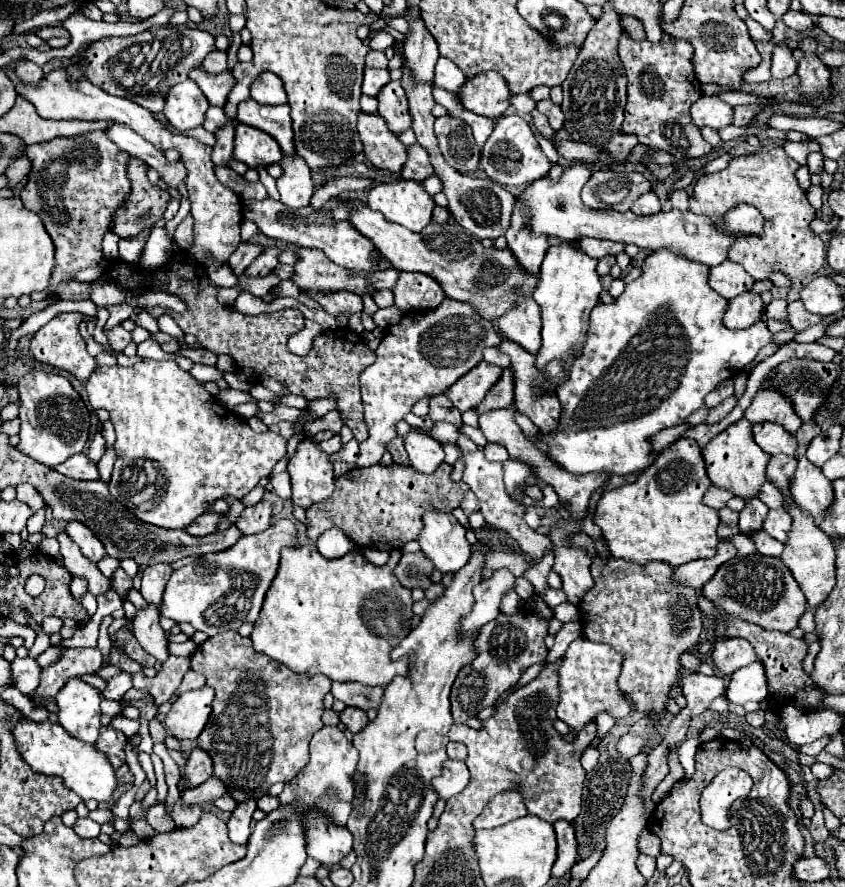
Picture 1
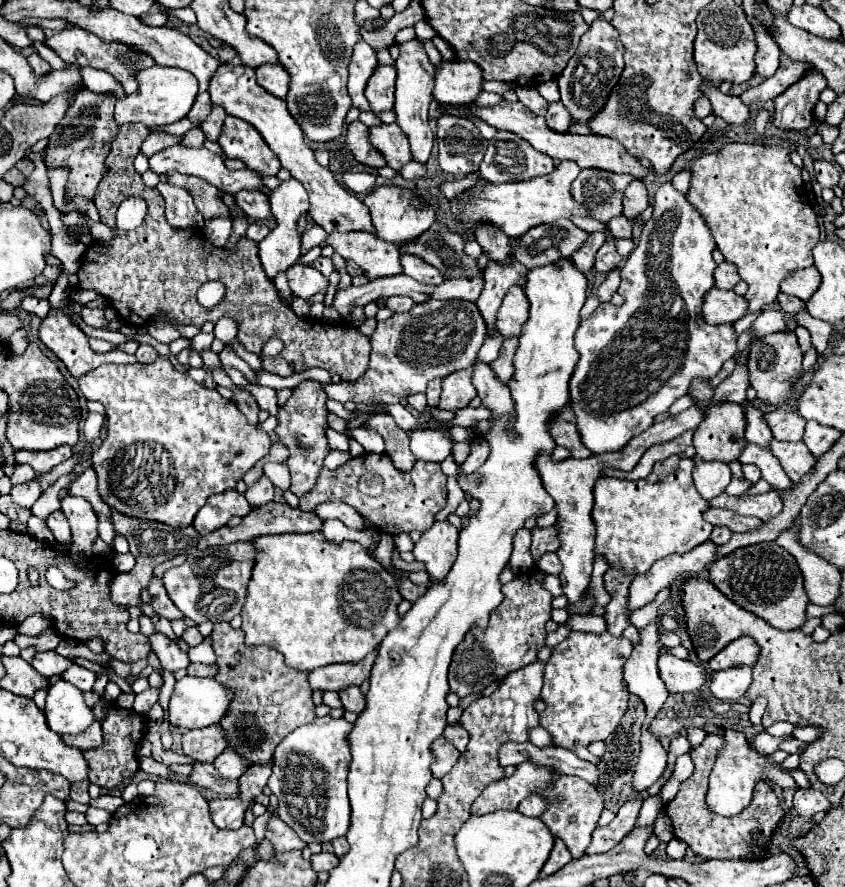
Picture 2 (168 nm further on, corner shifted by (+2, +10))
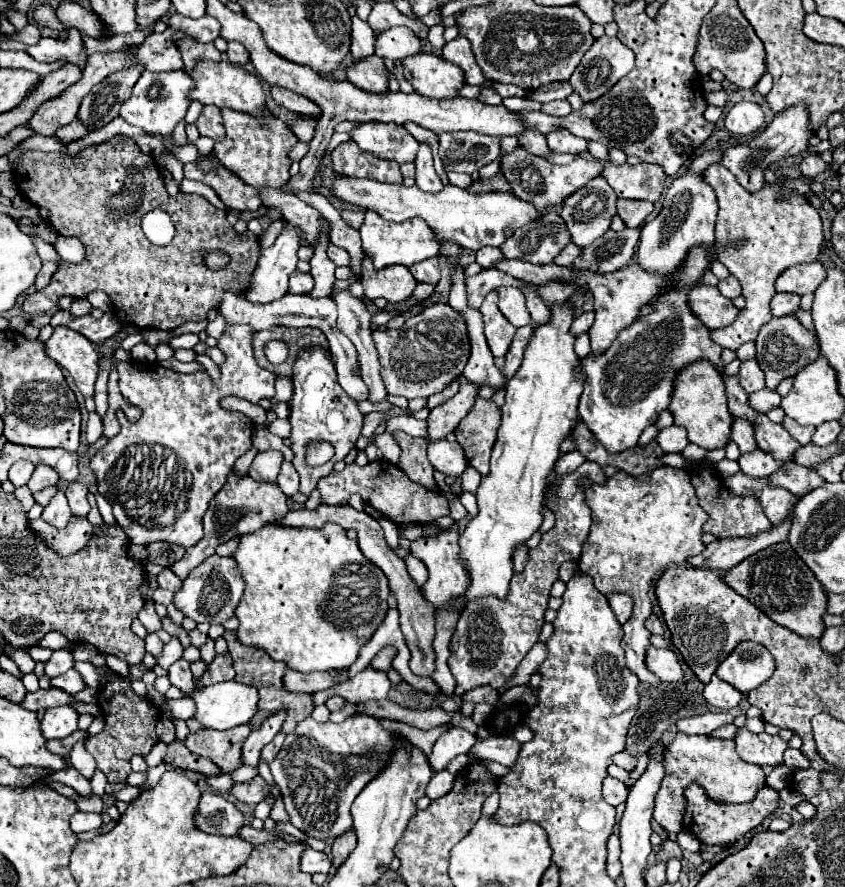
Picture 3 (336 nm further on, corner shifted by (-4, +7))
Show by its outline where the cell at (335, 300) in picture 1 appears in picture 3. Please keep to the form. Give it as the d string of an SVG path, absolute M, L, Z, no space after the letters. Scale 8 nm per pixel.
M295 271L291 273L291 279L289 279L289 291L291 293L311 293L315 287L315 279L311 273L301 273L301 271Z

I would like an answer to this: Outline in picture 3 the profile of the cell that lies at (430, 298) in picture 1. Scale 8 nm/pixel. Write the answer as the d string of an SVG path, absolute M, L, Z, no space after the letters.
M425 259L423 263L415 263L415 267L409 267L411 275L419 281L419 283L431 283L437 285L439 281L439 259Z

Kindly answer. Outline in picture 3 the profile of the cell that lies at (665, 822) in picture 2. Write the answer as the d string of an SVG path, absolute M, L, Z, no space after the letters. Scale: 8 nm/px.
M677 733L677 737L673 739L673 743L665 749L665 779L661 781L661 789L655 797L655 811L653 811L653 819L667 831L667 833L679 833L683 829L683 816L685 813L685 797L683 797L683 789L691 783L697 781L705 787L707 795L713 801L719 803L749 803L751 799L755 799L757 791L761 787L765 787L765 773L759 765L747 763L743 761L737 751L735 751L735 741L733 739L713 739L707 735L683 735Z

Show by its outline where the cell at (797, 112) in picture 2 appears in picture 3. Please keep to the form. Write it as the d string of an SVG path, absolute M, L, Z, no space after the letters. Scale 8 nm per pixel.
M805 103L787 107L783 113L777 113L773 117L773 121L763 129L763 133L759 133L753 141L735 145L735 147L729 147L723 151L721 163L737 177L739 183L743 183L743 187L747 187L747 191L759 191L763 187L763 169L767 169L771 163L779 161L781 157L799 155L799 153L807 151L809 139L815 133L811 129L811 119L809 119L809 113L805 107L807 107Z

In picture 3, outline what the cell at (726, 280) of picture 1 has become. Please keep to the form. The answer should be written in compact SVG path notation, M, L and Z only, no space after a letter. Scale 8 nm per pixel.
M729 275L727 279L721 279L721 281L719 281L719 285L717 285L717 289L719 289L725 297L729 297L729 299L735 299L735 297L739 297L739 295L741 295L739 281L737 281L733 275Z

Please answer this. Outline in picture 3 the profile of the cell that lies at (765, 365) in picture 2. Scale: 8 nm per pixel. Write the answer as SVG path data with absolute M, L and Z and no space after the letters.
M775 317L771 319L757 335L757 363L765 373L767 389L777 389L777 385L797 373L797 365L809 365L817 359L817 343L815 337L799 323L795 317Z

